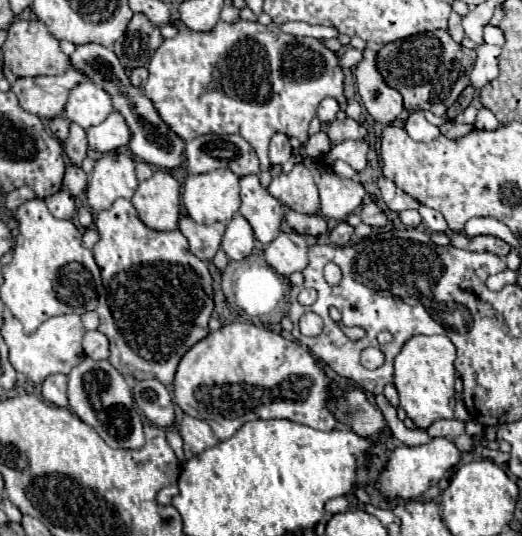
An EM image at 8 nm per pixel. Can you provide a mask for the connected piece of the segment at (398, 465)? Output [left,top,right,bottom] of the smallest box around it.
[378,438,460,498]

